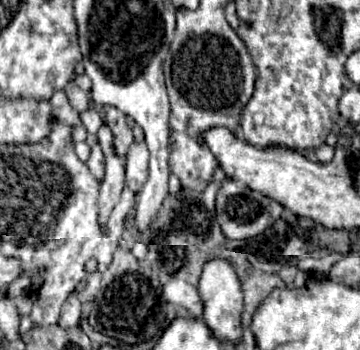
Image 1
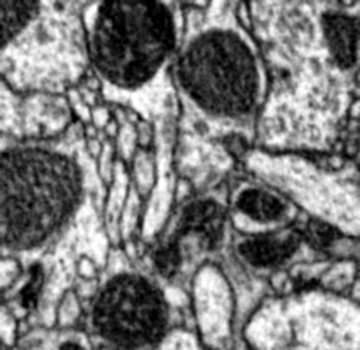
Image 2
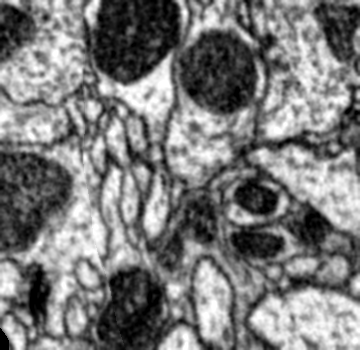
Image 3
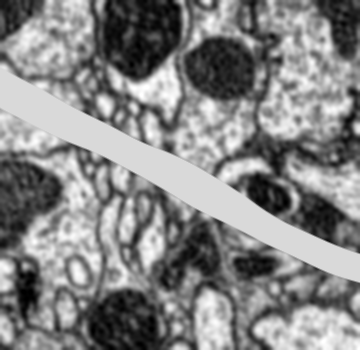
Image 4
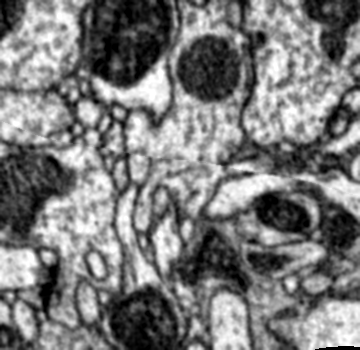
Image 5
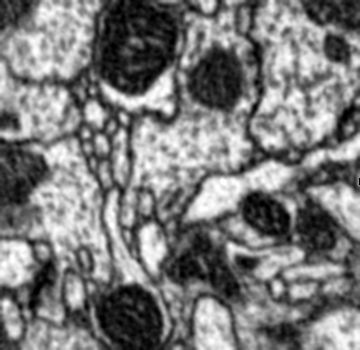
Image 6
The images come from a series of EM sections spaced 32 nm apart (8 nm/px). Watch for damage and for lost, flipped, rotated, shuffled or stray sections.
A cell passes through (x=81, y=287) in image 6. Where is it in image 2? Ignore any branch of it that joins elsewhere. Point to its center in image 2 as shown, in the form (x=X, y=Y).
(x=70, y=313)

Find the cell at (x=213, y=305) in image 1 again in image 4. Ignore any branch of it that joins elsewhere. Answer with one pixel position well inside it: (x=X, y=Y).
(x=214, y=310)

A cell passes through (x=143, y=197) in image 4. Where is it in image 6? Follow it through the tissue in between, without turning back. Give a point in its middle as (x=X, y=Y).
(x=145, y=207)

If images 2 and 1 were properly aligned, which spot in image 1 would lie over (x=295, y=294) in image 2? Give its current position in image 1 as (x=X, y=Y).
(x=307, y=290)

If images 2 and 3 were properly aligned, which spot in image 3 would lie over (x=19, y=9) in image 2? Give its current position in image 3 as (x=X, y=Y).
(x=16, y=31)

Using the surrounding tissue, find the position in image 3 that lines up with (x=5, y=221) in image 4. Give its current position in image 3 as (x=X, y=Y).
(x=8, y=217)

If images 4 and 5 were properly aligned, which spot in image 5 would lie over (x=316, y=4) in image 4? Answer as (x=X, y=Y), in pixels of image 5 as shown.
(x=305, y=6)

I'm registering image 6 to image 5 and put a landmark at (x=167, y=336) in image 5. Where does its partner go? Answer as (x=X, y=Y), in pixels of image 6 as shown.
(x=153, y=328)

